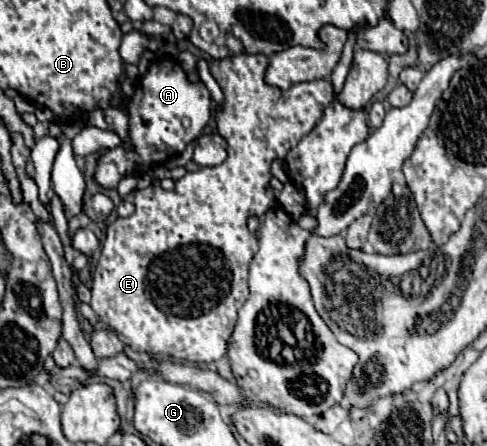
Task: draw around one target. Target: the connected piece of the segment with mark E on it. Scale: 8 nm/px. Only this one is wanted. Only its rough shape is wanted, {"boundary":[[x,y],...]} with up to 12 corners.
{"boundary":[[214,60],[228,158],[134,192],[92,310],[140,354],[216,362],[248,300],[270,164],[334,100]]}

